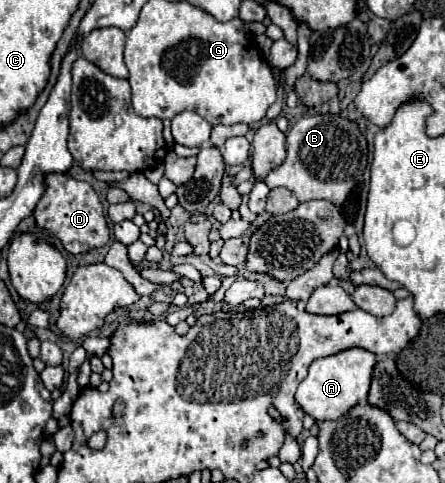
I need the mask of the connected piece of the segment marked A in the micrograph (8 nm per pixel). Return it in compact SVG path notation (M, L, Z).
M347 348L337 354L317 358L315 362L311 362L307 378L297 388L297 394L295 394L297 404L307 414L311 414L317 422L341 418L349 408L367 400L375 362L377 362L377 356L363 348Z

